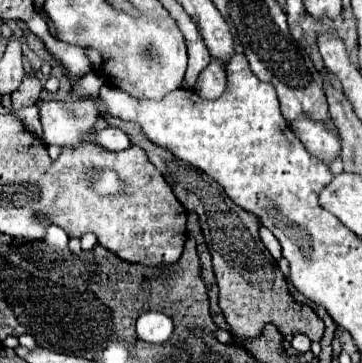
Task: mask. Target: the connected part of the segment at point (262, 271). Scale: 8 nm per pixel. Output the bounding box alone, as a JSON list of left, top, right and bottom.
[107,117,323,341]

